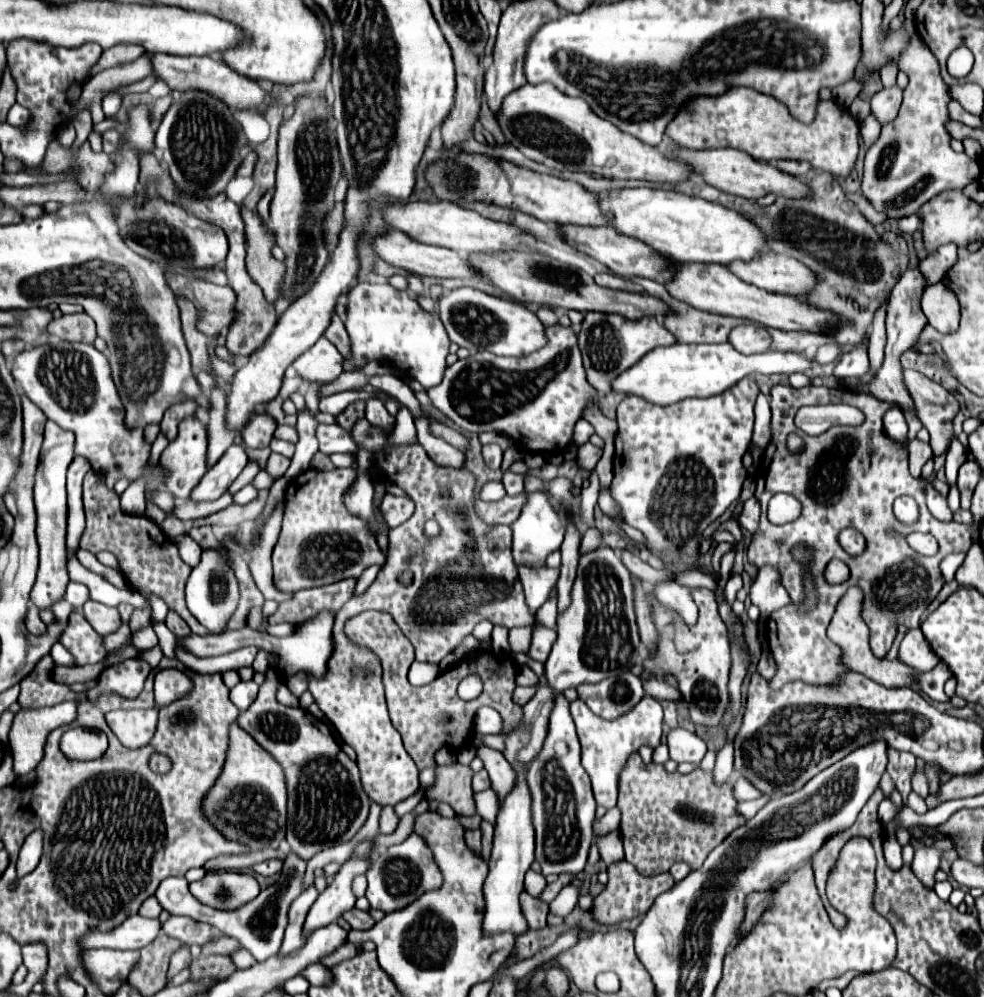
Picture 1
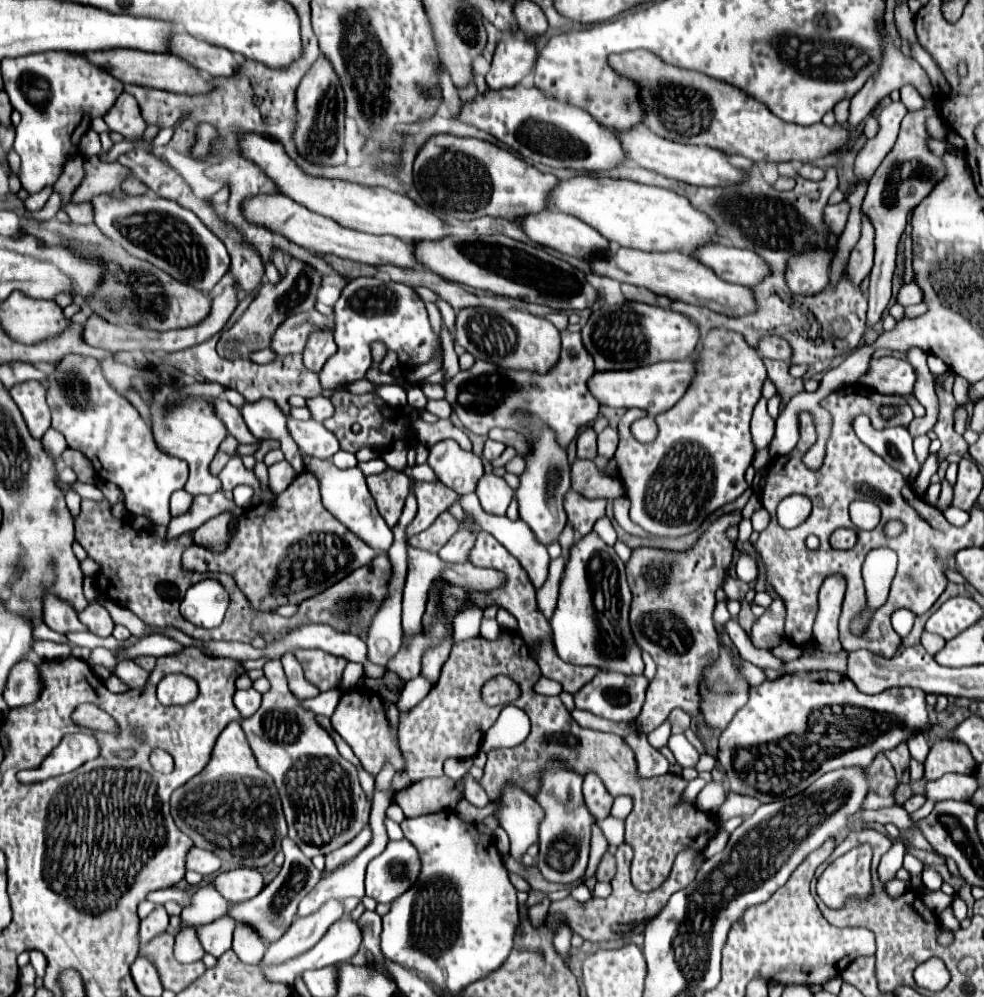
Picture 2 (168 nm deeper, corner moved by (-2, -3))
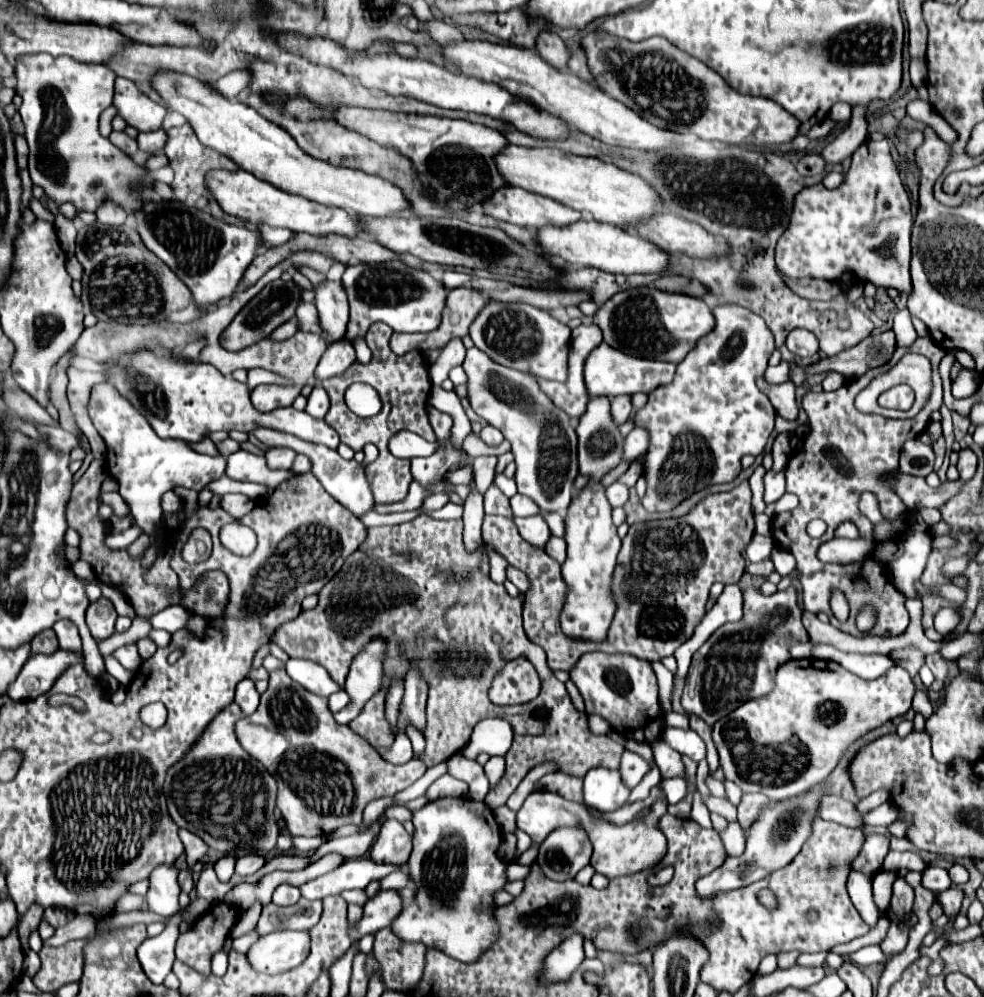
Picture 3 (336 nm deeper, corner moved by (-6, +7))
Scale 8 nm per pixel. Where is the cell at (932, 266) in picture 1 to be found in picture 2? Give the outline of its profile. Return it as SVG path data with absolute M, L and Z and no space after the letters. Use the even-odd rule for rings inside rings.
M915 283L903 285L903 287L899 289L899 293L897 293L897 303L903 305L903 307L921 303L921 299L923 299L923 293L921 293L921 289L919 289Z

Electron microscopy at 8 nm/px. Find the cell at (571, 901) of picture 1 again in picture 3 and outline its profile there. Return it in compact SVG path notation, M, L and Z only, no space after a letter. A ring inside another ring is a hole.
M569 935L559 947L551 951L545 959L543 979L545 981L561 981L567 979L583 961L583 935Z

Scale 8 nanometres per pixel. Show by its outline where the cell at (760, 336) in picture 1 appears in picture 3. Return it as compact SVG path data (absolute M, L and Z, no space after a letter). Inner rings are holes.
M793 329L789 335L787 335L787 341L785 341L787 349L799 357L811 357L811 355L817 355L817 339L813 333L805 331L805 329Z

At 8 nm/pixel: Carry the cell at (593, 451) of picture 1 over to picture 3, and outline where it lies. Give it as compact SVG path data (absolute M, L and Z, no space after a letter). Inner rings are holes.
M619 395L619 397L613 397L611 399L611 415L613 415L613 421L617 425L621 425L621 423L627 421L627 417L631 415L629 395Z

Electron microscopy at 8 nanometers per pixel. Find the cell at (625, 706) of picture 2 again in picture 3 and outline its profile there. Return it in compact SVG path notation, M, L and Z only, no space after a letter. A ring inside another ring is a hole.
M587 653L569 675L583 695L587 715L601 715L615 729L631 733L631 739L653 743L663 731L663 711L657 697L657 679L649 665L649 661L633 655Z

